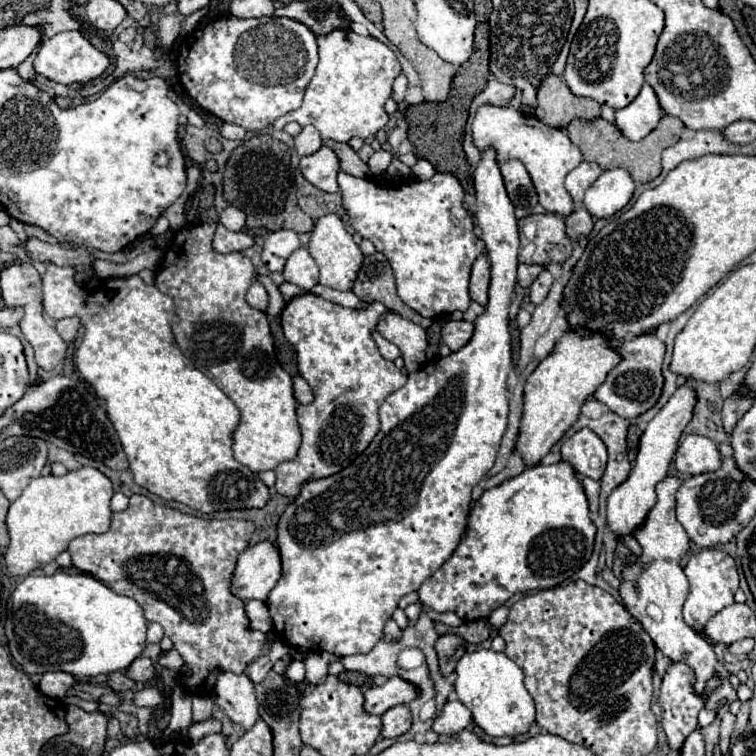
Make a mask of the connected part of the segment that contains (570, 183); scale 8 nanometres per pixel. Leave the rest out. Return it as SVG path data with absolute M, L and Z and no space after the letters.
M582 161L576 169L572 169L566 175L566 191L572 195L574 203L580 205L584 191L602 175L602 169L598 163L590 163L590 161Z

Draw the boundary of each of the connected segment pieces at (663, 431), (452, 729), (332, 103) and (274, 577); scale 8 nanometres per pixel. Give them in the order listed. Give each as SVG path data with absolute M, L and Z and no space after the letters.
M682 385L676 389L672 399L662 407L662 411L648 423L646 431L642 433L636 463L632 467L630 477L620 487L616 487L608 497L608 527L614 531L618 539L624 535L634 535L634 529L638 529L638 525L646 521L646 513L650 513L656 501L656 485L658 481L662 481L662 477L668 475L668 467L678 447L678 439L684 427L690 423L692 415L694 415L694 389L690 385Z
M448 701L442 713L434 719L432 729L438 735L456 735L472 725L472 713L460 701Z
M334 31L326 37L318 37L318 57L320 61L306 87L302 107L278 117L272 127L282 129L290 121L300 123L302 127L314 125L322 137L340 143L346 143L352 137L374 137L376 131L388 123L384 103L392 95L394 79L400 75L400 61L396 55L378 39L362 37L352 31Z
M260 541L240 553L232 577L232 593L242 601L266 601L280 575L282 557L278 553L278 545L272 541Z

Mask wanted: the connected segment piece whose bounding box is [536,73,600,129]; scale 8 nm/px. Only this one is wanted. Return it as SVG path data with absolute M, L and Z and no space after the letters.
M552 73L542 81L536 97L536 117L544 125L550 125L554 129L564 129L576 117L584 121L594 121L600 117L600 105L594 99L572 95L562 77L556 77Z

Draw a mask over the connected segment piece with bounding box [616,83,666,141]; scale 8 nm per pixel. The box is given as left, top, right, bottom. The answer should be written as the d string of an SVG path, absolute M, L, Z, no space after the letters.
M644 83L640 95L628 107L616 111L616 125L630 141L640 141L658 127L658 121L664 115L654 89Z

